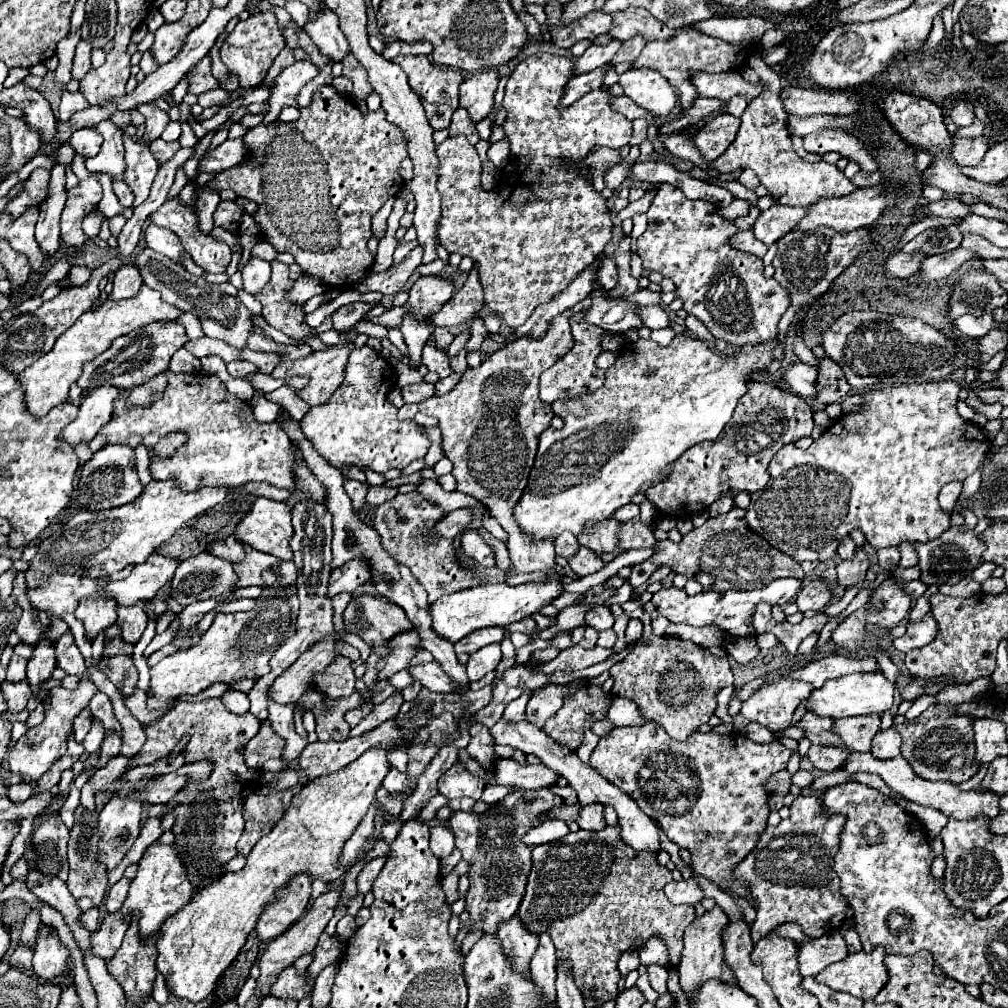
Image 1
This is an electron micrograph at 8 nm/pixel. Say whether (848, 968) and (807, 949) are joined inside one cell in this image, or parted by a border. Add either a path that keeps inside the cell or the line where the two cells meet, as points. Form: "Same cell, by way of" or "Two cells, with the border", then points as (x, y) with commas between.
Two cells, with the border (815, 978), (821, 971), (825, 970), (825, 967), (837, 963), (837, 961), (842, 961), (850, 954)

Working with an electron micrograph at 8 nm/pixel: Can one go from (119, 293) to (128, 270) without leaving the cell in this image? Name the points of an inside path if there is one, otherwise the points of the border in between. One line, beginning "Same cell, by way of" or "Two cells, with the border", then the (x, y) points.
Same cell, by way of (126, 282)

